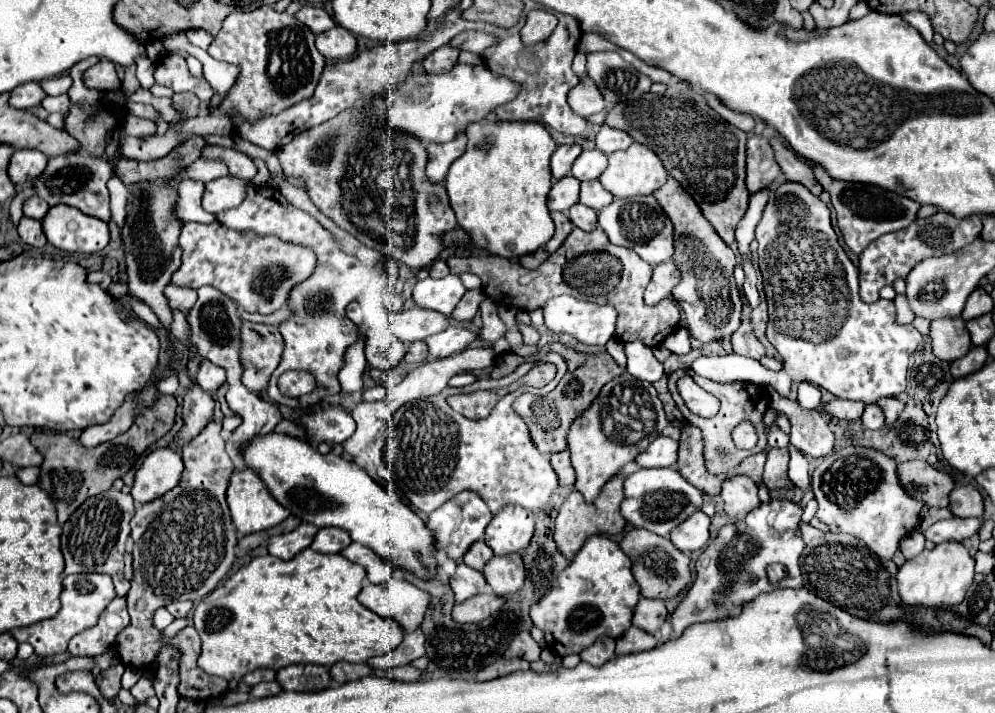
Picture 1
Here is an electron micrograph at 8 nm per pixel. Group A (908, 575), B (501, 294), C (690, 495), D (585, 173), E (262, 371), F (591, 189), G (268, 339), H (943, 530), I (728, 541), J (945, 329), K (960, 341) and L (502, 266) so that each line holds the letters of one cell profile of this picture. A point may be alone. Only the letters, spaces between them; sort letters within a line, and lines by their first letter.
A
B L
C
D
E G
F
H
I
J K

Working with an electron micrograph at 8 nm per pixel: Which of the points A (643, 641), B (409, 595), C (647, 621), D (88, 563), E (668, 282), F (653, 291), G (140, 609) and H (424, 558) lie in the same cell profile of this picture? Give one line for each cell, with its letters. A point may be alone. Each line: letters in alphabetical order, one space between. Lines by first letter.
A
B
C
D
E F
G
H

